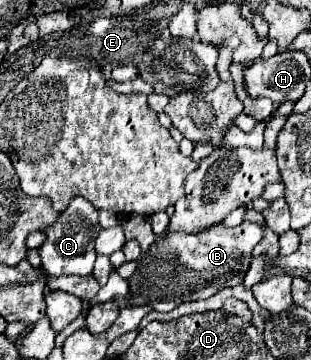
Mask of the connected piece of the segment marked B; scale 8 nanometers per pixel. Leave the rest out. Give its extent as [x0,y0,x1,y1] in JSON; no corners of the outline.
[129,222,263,312]

